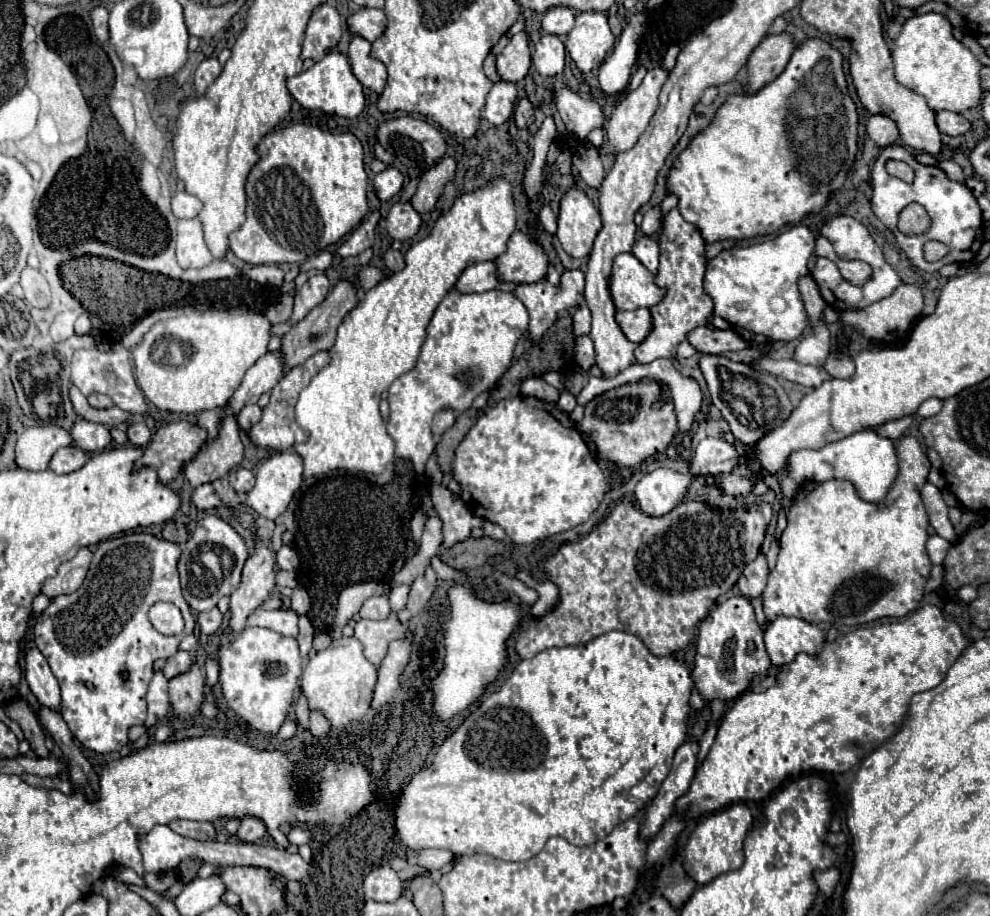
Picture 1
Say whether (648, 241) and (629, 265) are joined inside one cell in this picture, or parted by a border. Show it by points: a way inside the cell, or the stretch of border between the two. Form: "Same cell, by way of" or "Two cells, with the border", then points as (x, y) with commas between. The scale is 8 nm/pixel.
Two cells, with the border (632, 252), (643, 263), (643, 266), (645, 266), (647, 270), (650, 270), (654, 275)

